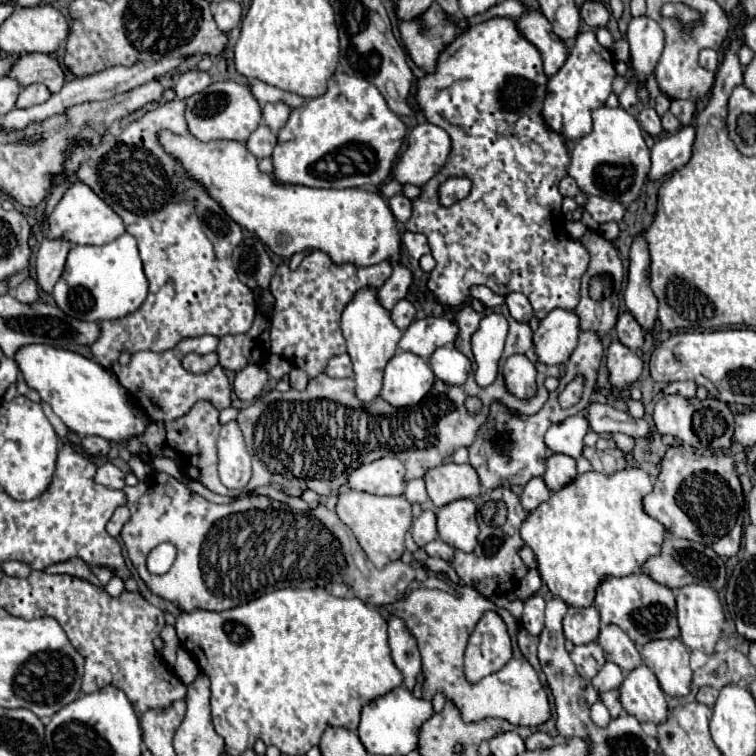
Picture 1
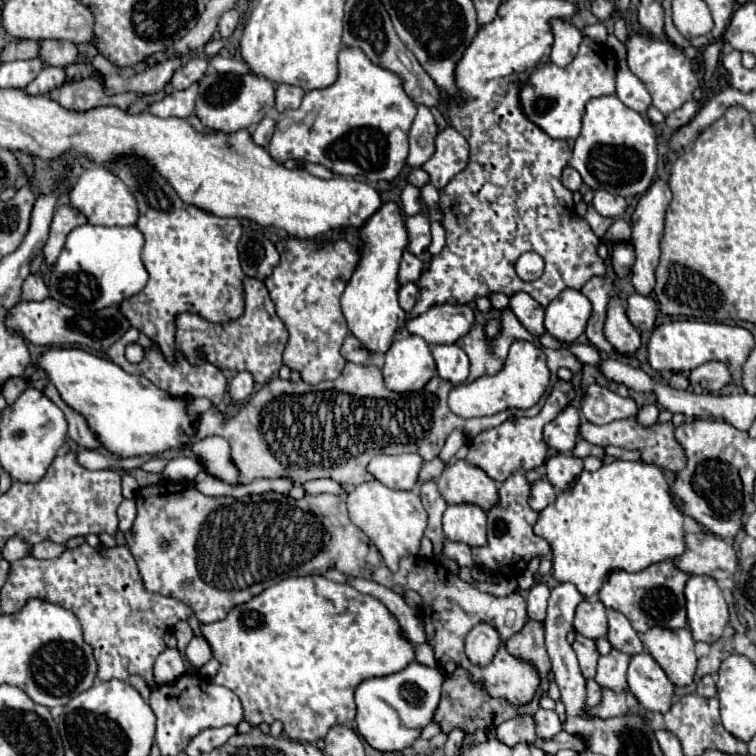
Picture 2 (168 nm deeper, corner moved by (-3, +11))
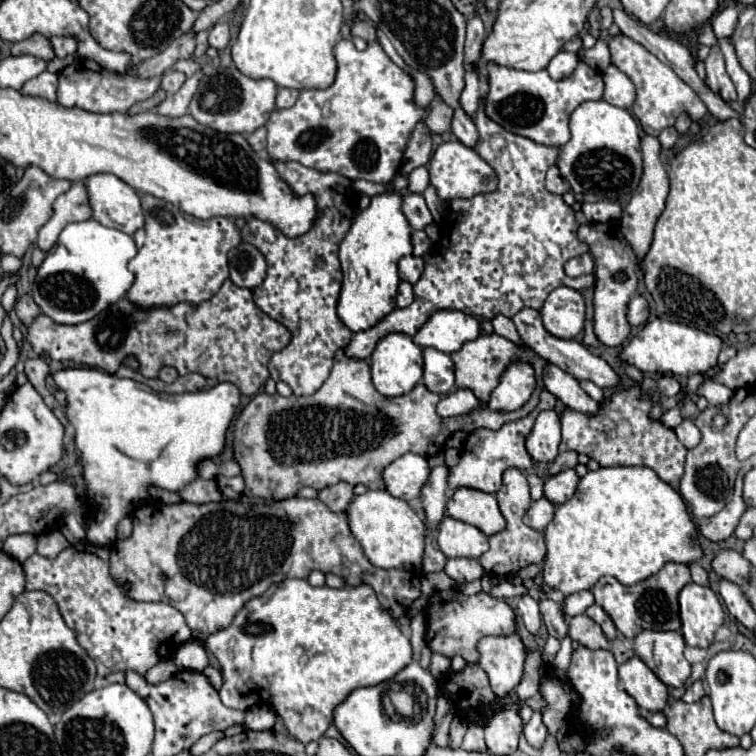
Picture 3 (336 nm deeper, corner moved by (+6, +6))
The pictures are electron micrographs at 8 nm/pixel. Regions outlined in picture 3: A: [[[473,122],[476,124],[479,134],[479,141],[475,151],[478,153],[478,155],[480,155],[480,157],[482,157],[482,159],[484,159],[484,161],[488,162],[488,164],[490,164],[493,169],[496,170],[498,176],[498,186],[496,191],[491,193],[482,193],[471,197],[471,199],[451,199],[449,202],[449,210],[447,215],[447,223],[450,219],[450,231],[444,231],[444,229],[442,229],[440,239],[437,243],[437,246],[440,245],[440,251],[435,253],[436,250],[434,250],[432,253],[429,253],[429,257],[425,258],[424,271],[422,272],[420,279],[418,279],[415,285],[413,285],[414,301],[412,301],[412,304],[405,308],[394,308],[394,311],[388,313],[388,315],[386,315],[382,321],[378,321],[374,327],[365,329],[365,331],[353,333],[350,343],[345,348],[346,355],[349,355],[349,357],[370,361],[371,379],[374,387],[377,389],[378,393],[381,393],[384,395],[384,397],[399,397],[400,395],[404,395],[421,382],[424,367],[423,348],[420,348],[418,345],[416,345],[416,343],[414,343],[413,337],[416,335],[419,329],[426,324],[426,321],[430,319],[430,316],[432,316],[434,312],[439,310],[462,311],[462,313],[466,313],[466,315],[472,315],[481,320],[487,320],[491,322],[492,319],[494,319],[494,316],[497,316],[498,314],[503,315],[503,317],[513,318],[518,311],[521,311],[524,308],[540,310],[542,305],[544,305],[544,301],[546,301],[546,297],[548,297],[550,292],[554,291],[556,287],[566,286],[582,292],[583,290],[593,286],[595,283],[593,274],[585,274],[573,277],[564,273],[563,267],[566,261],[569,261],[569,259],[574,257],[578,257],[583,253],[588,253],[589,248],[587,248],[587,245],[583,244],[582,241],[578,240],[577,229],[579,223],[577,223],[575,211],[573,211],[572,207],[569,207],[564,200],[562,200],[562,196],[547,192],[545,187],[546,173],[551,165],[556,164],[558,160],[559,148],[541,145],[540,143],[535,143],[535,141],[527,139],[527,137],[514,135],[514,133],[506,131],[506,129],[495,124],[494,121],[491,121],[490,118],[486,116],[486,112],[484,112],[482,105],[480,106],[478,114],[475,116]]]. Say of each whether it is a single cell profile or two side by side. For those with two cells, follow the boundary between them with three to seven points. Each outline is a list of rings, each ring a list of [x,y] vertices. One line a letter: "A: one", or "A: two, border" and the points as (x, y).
A: two, border (412, 338), (404, 332), (388, 332), (375, 345), (369, 360)

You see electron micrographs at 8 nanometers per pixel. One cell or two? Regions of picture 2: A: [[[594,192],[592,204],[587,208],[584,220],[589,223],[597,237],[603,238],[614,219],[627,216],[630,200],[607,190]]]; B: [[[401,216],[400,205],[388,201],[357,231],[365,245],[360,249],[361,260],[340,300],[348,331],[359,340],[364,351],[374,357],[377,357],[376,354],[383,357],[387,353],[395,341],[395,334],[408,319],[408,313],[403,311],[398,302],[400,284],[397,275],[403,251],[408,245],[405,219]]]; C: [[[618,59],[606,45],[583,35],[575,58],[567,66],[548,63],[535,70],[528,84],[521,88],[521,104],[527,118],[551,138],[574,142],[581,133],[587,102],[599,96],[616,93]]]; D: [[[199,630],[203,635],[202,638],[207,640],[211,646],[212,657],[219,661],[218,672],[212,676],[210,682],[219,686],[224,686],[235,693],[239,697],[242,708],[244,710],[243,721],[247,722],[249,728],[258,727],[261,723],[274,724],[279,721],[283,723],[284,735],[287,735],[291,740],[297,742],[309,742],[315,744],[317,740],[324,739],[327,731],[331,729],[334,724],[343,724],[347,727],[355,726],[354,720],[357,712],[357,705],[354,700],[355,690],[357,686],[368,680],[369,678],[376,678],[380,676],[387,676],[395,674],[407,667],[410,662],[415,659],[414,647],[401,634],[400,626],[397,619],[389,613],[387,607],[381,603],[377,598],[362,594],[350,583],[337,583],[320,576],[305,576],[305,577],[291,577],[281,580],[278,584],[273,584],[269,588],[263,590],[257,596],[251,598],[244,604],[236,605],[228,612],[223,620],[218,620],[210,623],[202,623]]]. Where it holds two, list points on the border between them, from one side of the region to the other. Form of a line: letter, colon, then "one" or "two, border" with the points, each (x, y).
A: two, border (592, 204), (592, 207), (600, 215), (613, 219)
B: one
C: one
D: one

